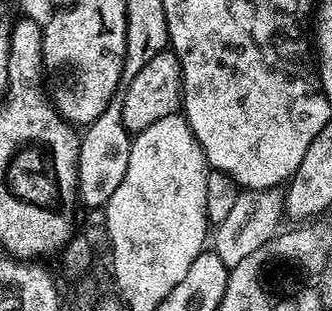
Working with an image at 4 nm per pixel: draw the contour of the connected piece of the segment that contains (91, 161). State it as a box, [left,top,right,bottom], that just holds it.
[77,85,132,208]

